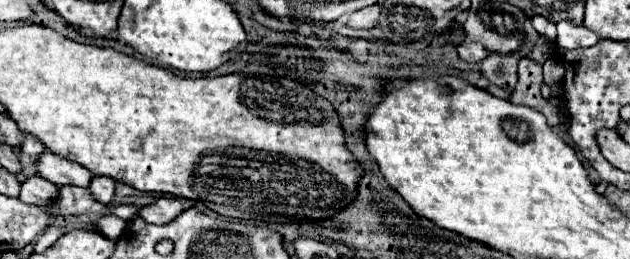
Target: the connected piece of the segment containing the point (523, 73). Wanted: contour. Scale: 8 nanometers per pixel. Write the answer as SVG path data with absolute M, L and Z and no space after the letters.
M522 59L518 63L518 85L514 87L510 101L534 107L536 111L540 111L548 119L550 127L556 127L560 123L558 109L550 107L550 103L542 99L540 85L542 85L542 67L534 65L532 61L528 63Z

